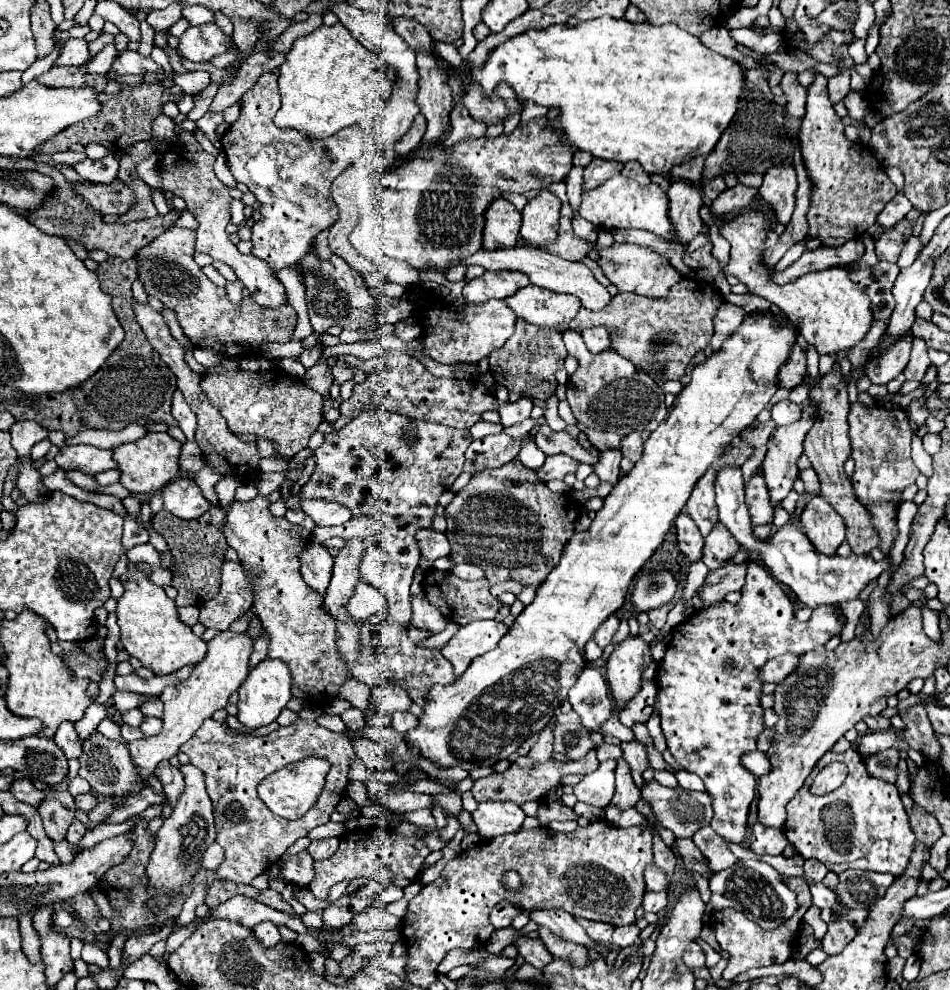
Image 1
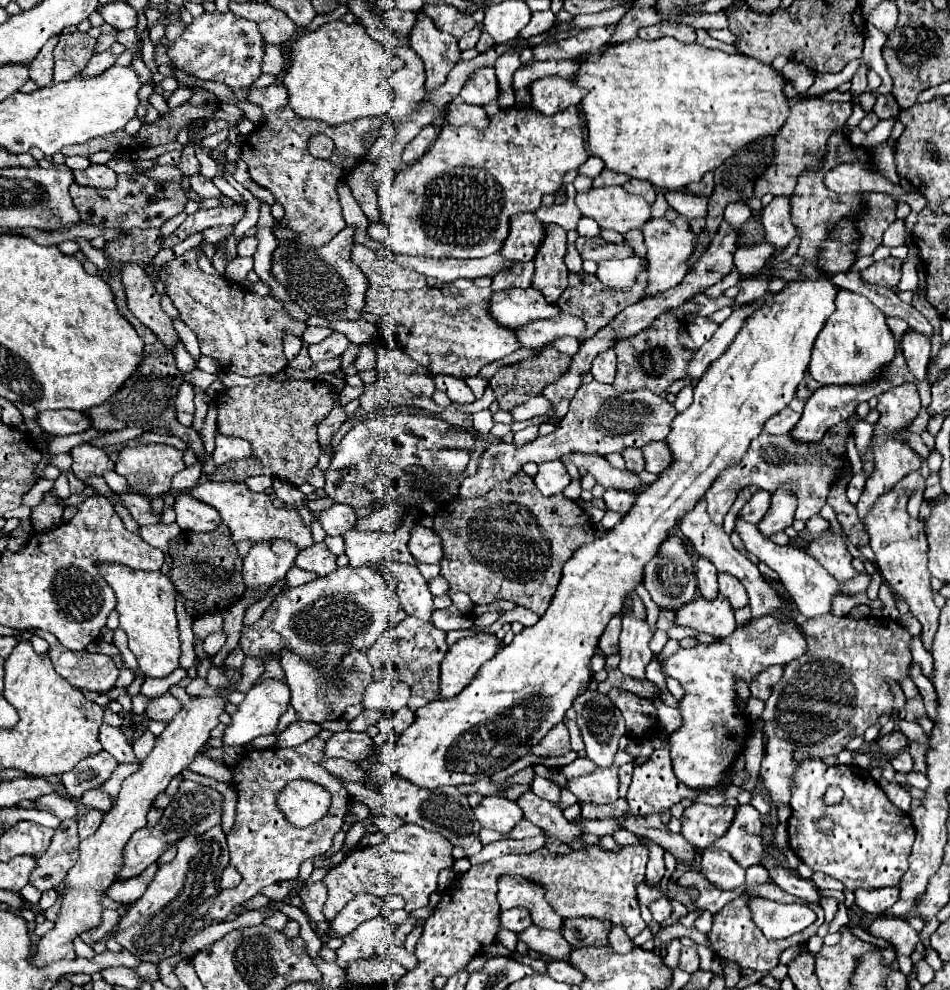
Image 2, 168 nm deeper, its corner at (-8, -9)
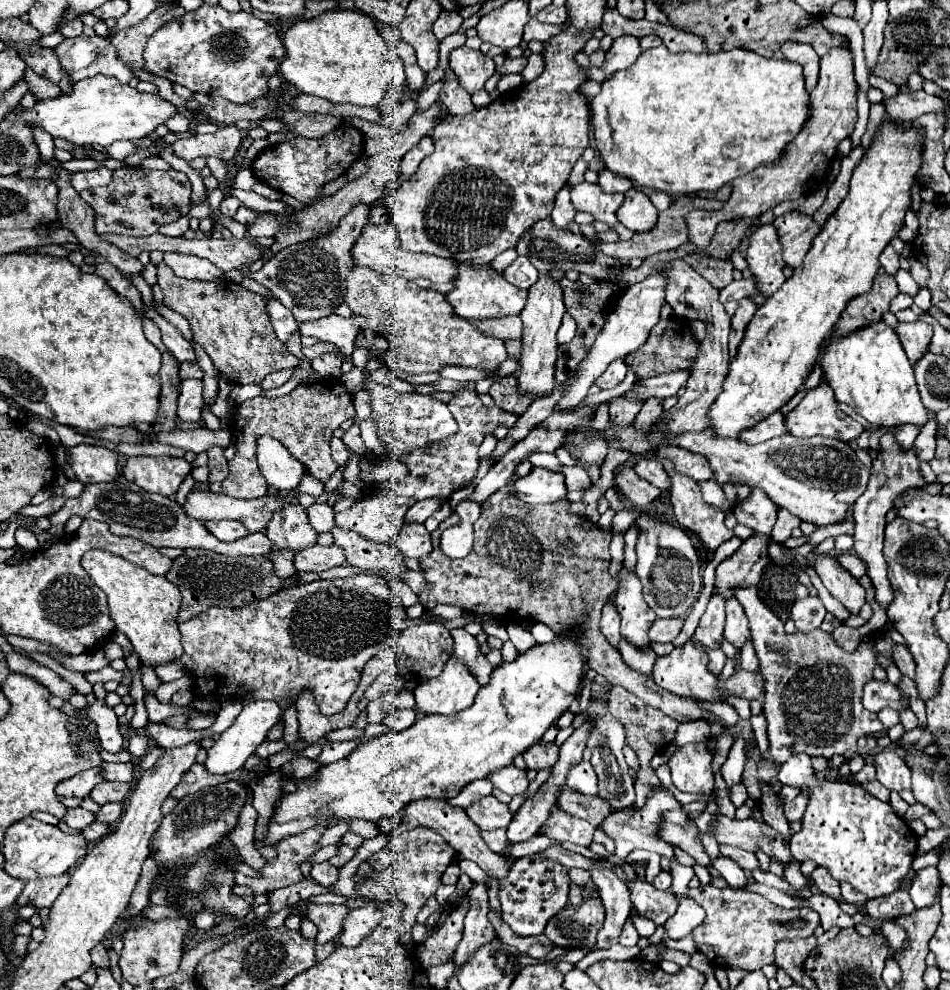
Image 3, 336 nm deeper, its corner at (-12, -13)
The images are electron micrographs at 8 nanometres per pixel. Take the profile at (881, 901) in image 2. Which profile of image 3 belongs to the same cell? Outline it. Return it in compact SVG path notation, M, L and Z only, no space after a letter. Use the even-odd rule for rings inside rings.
M897 890L897 894L889 894L889 898L873 898L873 902L865 904L865 910L875 920L891 920L911 914L915 906L907 890Z

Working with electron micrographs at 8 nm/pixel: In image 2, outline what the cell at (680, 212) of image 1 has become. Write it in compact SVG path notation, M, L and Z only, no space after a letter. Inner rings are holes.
M679 216L675 222L667 222L663 218L649 220L643 226L643 236L645 236L645 244L647 244L647 264L649 264L647 274L649 274L649 280L647 280L645 294L641 298L649 298L649 296L655 296L659 292L665 292L665 290L681 284L681 280L685 278L685 274L689 270L687 260L693 252L693 246L697 244L697 236L689 230L685 216Z

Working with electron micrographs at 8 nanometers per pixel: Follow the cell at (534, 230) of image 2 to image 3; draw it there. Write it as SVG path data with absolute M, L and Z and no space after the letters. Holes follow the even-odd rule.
M543 218L541 222L535 222L523 236L521 242L517 244L517 254L527 256L539 272L551 272L551 270L577 270L581 274L589 274L597 280L605 280L605 266L613 266L615 258L605 258L605 254L597 254L593 250L591 242L585 242L583 236L573 234L567 228L557 228L551 218Z

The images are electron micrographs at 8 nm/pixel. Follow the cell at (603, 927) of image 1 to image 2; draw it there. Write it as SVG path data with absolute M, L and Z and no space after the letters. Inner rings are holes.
M569 918L563 920L561 934L571 948L581 946L607 946L607 932L611 922L597 918Z

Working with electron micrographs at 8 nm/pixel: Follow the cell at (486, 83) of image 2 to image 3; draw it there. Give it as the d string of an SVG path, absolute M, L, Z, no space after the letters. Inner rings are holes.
M461 46L451 52L451 70L457 74L461 86L469 94L475 94L477 90L483 90L485 82L495 74L495 62L479 50Z

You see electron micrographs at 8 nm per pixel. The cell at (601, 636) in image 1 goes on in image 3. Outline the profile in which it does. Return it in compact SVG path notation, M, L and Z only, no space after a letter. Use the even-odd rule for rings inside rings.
M607 602L603 606L601 632L603 632L603 636L609 640L609 644L613 648L619 648L619 640L621 640L621 634L619 634L619 618L617 618L617 610L615 610L615 606L611 602Z

